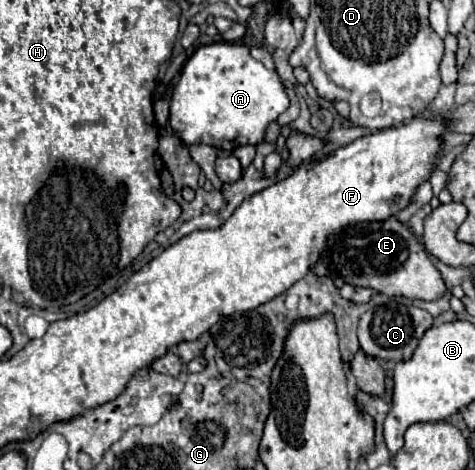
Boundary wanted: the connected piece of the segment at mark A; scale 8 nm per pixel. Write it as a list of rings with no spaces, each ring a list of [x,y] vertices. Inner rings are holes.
[[[241,43],[201,45],[181,69],[181,77],[169,97],[169,125],[185,145],[211,145],[233,151],[241,145],[265,141],[269,123],[289,107],[283,83],[275,71],[265,69]]]

